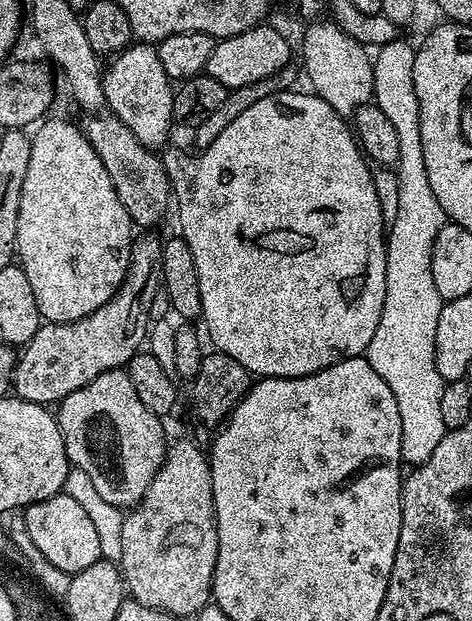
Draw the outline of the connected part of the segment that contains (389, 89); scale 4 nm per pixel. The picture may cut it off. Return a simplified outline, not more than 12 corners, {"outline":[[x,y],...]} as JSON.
{"outline":[[415,49],[373,57],[397,131],[385,303],[367,362],[418,467],[447,433],[433,243],[448,224],[421,151]]}

